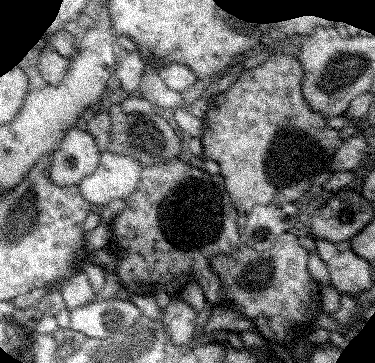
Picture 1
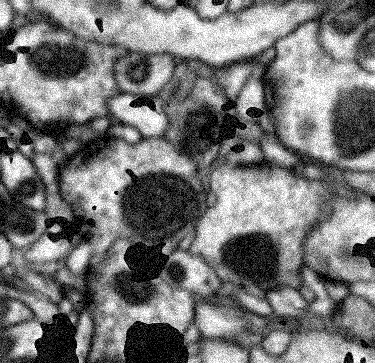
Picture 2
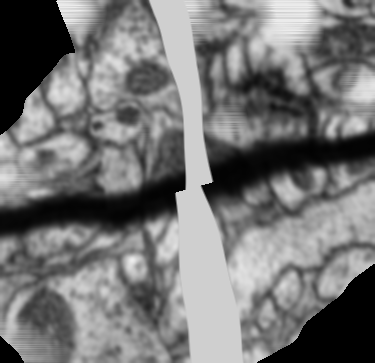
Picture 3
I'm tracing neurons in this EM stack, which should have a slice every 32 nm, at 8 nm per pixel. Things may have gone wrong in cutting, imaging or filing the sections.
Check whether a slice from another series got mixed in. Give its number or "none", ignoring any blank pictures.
none

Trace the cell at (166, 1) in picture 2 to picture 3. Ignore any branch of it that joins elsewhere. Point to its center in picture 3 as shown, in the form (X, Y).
(349, 272)

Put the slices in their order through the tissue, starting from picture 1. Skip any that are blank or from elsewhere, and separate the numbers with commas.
1, 3, 2

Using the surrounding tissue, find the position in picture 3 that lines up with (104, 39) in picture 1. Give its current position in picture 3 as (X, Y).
(175, 303)

